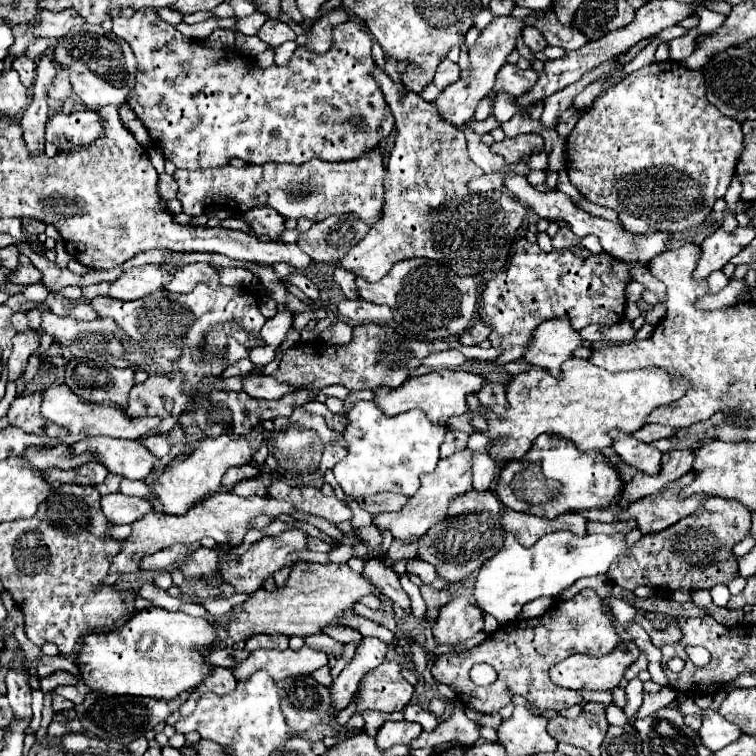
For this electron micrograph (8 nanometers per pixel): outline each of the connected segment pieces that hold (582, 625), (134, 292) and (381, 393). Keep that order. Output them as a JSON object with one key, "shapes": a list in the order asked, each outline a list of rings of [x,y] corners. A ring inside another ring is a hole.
{"shapes":[[[[582,589],[576,597],[568,601],[556,601],[544,617],[536,619],[516,619],[512,625],[502,625],[498,631],[494,631],[494,637],[488,635],[488,639],[474,649],[470,649],[466,655],[440,655],[438,661],[432,667],[432,677],[440,683],[450,685],[458,699],[480,713],[498,713],[502,707],[506,707],[514,695],[522,695],[526,701],[534,703],[542,711],[560,711],[566,707],[580,705],[583,698],[581,693],[575,690],[564,689],[552,683],[548,679],[548,669],[556,665],[558,661],[570,657],[572,653],[584,653],[590,657],[602,657],[608,655],[616,645],[620,643],[620,637],[612,625],[612,621],[604,615],[602,603],[598,601],[598,595],[594,589]],[[474,663],[490,663],[494,665],[498,679],[488,687],[478,687],[470,681],[468,671]]],[[[158,265],[134,267],[128,269],[120,279],[116,279],[110,287],[110,297],[120,301],[134,301],[164,289],[164,285],[172,279],[172,275]]],[[[442,369],[442,371],[432,371],[428,375],[410,377],[398,389],[384,389],[384,387],[374,389],[374,403],[384,411],[384,415],[398,415],[410,409],[422,409],[434,425],[446,425],[450,417],[466,413],[466,393],[476,393],[486,383],[488,381],[484,377],[474,373]]]]}

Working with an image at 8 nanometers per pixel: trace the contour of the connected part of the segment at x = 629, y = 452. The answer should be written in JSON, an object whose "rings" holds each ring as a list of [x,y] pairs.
{"rings":[[[612,431],[610,437],[612,437],[612,447],[614,447],[616,455],[624,463],[628,463],[648,475],[654,475],[660,471],[662,453],[656,451],[652,445],[640,443],[632,435],[628,437],[628,433],[622,433],[622,431]]]}

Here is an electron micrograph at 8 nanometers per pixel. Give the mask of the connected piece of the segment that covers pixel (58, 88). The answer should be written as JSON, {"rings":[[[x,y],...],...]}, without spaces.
{"rings":[[[66,69],[60,71],[60,73],[56,73],[56,77],[52,79],[52,85],[48,87],[48,97],[60,99],[60,101],[72,97],[72,85],[70,85],[68,71]]]}

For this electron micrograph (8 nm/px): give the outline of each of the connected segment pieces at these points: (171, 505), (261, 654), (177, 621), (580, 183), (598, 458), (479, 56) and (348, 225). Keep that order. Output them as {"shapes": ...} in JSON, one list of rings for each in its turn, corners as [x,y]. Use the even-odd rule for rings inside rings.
{"shapes":[[[[256,429],[246,435],[220,435],[216,439],[204,439],[198,443],[196,449],[172,459],[160,477],[154,475],[154,471],[144,479],[144,483],[150,487],[152,495],[162,501],[162,513],[166,515],[182,515],[192,505],[202,501],[204,497],[210,497],[212,493],[220,491],[220,481],[226,473],[226,469],[236,465],[252,463],[252,453],[256,447],[264,441],[262,431]]],[[[302,647],[300,651],[292,651],[292,649],[270,649],[270,651],[252,651],[248,659],[240,661],[240,665],[236,665],[236,669],[232,671],[236,681],[248,681],[248,677],[260,669],[268,671],[268,675],[276,681],[286,679],[290,675],[304,675],[304,673],[312,673],[318,667],[328,663],[328,655],[310,647]]],[[[144,607],[110,633],[88,633],[78,651],[76,665],[82,683],[94,693],[174,699],[182,691],[198,687],[212,673],[204,653],[192,651],[192,647],[202,649],[204,645],[212,645],[214,639],[216,629],[200,617],[190,617],[182,611]]],[[[664,61],[664,63],[650,63],[650,65],[634,71],[620,85],[612,87],[610,91],[606,91],[602,97],[598,97],[594,101],[592,111],[586,113],[584,117],[580,117],[580,121],[572,129],[570,137],[566,139],[566,169],[568,169],[572,185],[588,201],[592,201],[596,205],[602,205],[602,207],[610,207],[620,215],[620,221],[622,221],[624,229],[628,229],[632,233],[654,233],[654,231],[678,233],[678,231],[686,231],[690,227],[702,225],[706,221],[706,217],[712,213],[714,201],[724,197],[724,193],[726,193],[726,189],[730,185],[730,179],[734,175],[734,169],[736,169],[736,163],[738,163],[738,157],[740,157],[742,149],[744,149],[744,145],[742,145],[742,127],[740,127],[740,123],[732,121],[730,117],[724,117],[714,105],[708,103],[702,73],[688,69],[678,61]]],[[[540,435],[524,459],[510,461],[502,467],[496,483],[496,495],[512,511],[552,519],[568,511],[614,505],[614,501],[622,497],[622,481],[604,455],[596,451],[580,453],[572,441],[558,435]]],[[[494,17],[492,23],[480,33],[476,43],[470,47],[470,67],[466,71],[462,71],[460,79],[456,83],[452,83],[450,87],[446,87],[440,93],[440,97],[434,101],[434,105],[438,107],[438,113],[440,113],[440,117],[444,117],[444,121],[448,121],[450,125],[460,125],[460,123],[466,123],[472,119],[478,101],[492,91],[498,69],[506,63],[506,57],[514,51],[516,37],[522,27],[524,27],[524,23],[520,19]]],[[[336,215],[314,223],[310,231],[300,233],[298,247],[314,261],[340,265],[340,257],[366,235],[370,225],[358,221],[354,215]]]]}

